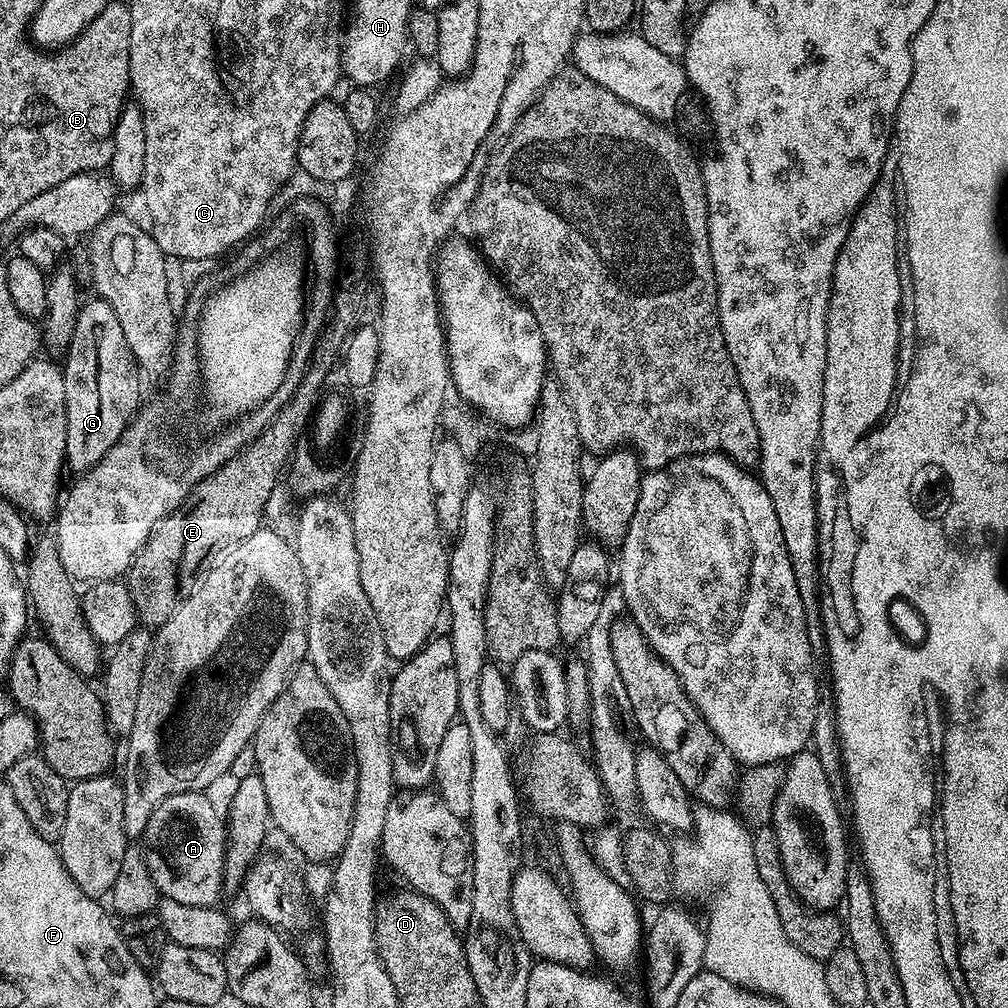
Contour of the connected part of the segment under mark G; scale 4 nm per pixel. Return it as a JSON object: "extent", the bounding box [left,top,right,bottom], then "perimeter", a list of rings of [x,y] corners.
{"extent":[62,298,142,474],"perimeter":[[[92,298],[92,301],[85,303],[78,314],[78,322],[74,326],[74,334],[72,341],[68,344],[68,351],[62,360],[62,371],[64,373],[64,389],[66,390],[66,454],[64,459],[69,469],[73,468],[73,473],[83,474],[97,464],[103,456],[110,451],[122,438],[122,434],[128,428],[129,424],[133,423],[133,416],[140,409],[142,403],[142,395],[140,396],[140,376],[142,377],[141,369],[136,363],[136,359],[132,357],[130,346],[126,342],[126,334],[122,334],[122,326],[118,323],[118,317],[114,315],[114,310],[105,300]]]}

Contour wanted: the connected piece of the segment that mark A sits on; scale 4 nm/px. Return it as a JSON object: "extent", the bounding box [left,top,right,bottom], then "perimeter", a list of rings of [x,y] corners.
{"extent":[142,792,226,908],"perimeter":[[[183,792],[164,799],[152,810],[148,820],[146,837],[149,848],[142,852],[148,873],[161,897],[174,902],[182,902],[182,906],[202,906],[211,908],[217,903],[224,886],[224,850],[226,847],[226,824],[222,812],[212,805],[212,800],[204,792]]]}

